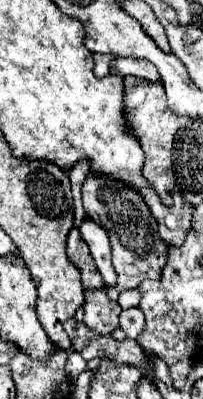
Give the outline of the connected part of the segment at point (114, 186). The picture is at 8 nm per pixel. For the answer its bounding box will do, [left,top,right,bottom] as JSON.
[82,173,166,299]

